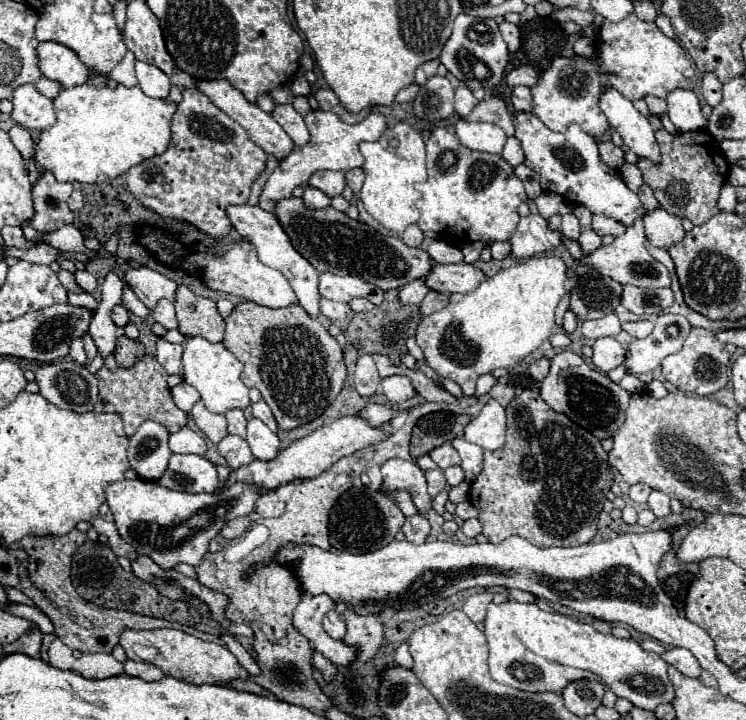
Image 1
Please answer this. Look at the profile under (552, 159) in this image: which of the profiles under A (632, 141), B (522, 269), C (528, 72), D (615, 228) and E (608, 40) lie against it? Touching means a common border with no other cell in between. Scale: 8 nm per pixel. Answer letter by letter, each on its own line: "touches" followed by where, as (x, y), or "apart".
A: apart
B: apart
C: apart
D: touches (611, 217)
E: touches (565, 129)

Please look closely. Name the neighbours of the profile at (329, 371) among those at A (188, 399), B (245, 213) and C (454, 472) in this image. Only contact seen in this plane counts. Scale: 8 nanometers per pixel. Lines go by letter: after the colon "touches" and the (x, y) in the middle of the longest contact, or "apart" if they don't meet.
A: apart
B: touches (307, 311)
C: apart

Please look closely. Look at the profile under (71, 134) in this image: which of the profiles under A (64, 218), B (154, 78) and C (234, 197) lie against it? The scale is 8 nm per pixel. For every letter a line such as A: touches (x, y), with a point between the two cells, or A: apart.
A: touches (58, 179)
B: touches (149, 95)
C: touches (163, 151)

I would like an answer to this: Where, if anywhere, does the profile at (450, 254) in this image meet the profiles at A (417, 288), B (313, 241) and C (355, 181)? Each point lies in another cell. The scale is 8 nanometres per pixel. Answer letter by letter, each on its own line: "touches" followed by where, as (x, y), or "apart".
A: apart
B: touches (429, 256)
C: apart

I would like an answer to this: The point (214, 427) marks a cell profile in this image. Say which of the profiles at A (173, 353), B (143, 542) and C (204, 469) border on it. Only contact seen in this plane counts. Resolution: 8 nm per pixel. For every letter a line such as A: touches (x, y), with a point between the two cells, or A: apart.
A: apart
B: apart
C: apart

